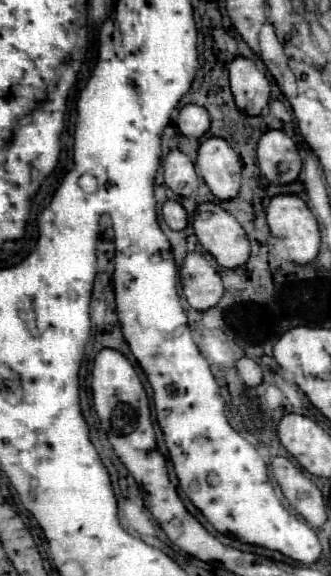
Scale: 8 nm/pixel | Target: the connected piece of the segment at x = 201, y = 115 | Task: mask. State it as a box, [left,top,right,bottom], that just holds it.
[177,104,209,138]

